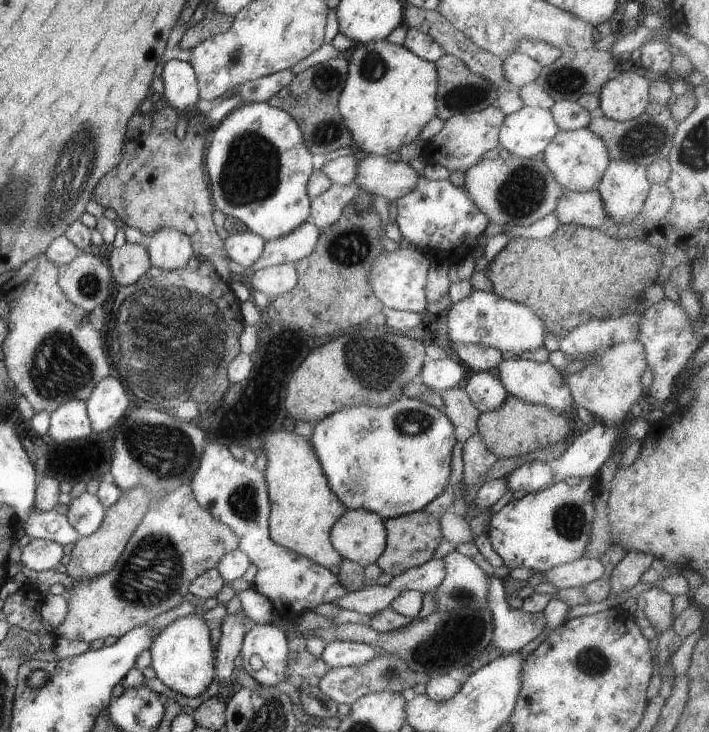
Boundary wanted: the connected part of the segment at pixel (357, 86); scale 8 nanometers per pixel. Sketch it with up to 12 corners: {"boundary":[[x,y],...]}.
{"boundary":[[383,39],[347,53],[338,111],[387,156],[435,118],[436,68]]}

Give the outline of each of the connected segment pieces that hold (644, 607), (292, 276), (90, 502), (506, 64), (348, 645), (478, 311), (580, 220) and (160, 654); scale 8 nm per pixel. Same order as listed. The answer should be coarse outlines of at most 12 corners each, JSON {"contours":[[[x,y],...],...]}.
{"contours":[[[652,585],[636,608],[662,633],[673,622],[671,595]],[[294,263],[247,273],[253,290],[270,299],[298,281]],[[85,491],[67,504],[67,522],[93,534],[104,517],[96,494]],[[509,52],[501,64],[503,78],[515,89],[533,82],[540,64]],[[333,640],[321,658],[331,668],[359,666],[382,650],[371,645]],[[472,289],[445,312],[446,340],[514,356],[543,344],[527,305]],[[597,189],[561,192],[555,223],[598,228],[609,221]],[[200,611],[151,642],[151,666],[171,692],[193,698],[214,679]]]}

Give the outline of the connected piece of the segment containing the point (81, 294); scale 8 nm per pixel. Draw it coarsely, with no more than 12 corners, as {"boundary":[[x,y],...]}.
{"boundary":[[79,252],[57,267],[57,286],[88,313],[107,300],[110,268]]}

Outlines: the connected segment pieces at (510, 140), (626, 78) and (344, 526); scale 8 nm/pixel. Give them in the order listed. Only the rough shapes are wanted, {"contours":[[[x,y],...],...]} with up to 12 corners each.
{"contours":[[[523,105],[503,118],[498,144],[532,158],[559,131],[549,109]],[[617,71],[599,90],[598,113],[634,119],[647,108],[643,76]],[[343,511],[329,530],[343,559],[366,567],[386,545],[383,520]]]}

